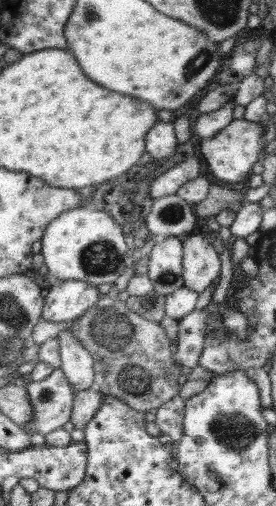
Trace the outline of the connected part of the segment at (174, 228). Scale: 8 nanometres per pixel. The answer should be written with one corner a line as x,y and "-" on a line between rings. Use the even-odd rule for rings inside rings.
167,195
154,200
152,212
146,216
148,230
157,238
185,237
196,226
194,204
186,203
180,196
-
188,226
188,228
186,228

